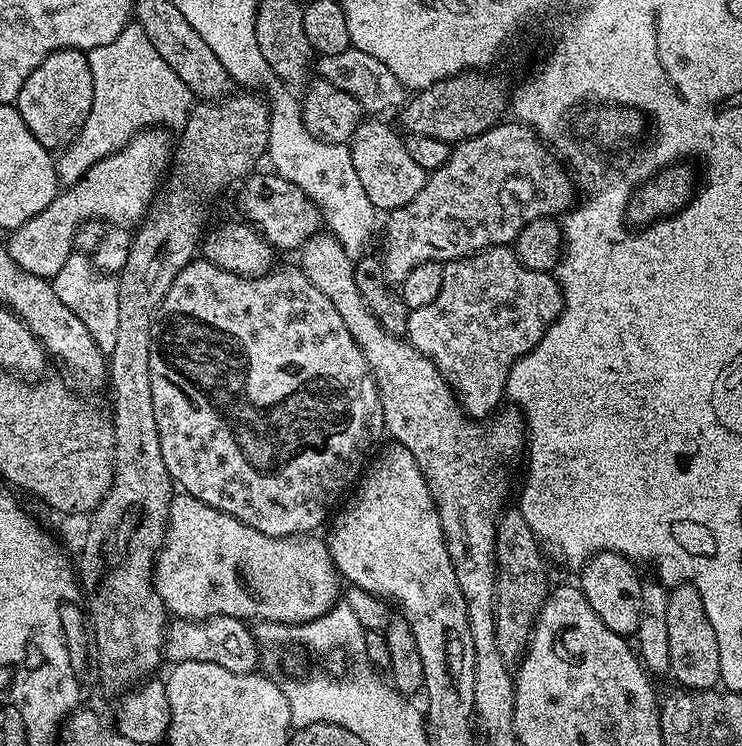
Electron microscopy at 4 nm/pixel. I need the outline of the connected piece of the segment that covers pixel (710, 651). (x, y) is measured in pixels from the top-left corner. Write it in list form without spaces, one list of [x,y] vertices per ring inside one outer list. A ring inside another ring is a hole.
[[[691,582],[677,584],[669,591],[666,623],[670,637],[668,670],[671,679],[676,679],[675,683],[682,688],[697,688],[703,692],[715,689],[721,683],[718,638],[714,634],[714,626],[710,626],[706,606],[702,606],[702,598]]]

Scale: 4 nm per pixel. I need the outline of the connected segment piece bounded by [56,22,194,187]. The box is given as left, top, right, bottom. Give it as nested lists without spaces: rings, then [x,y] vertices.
[[[130,22],[114,40],[106,46],[89,49],[88,61],[90,72],[94,83],[94,102],[91,103],[91,112],[87,116],[83,130],[77,136],[76,144],[69,145],[63,149],[56,160],[56,179],[59,185],[68,187],[80,180],[81,175],[89,169],[96,161],[108,157],[117,152],[137,133],[151,128],[173,128],[183,127],[188,115],[194,106],[194,97],[189,87],[182,82],[182,78],[171,70],[162,56],[154,50],[150,38],[142,30],[140,24]]]

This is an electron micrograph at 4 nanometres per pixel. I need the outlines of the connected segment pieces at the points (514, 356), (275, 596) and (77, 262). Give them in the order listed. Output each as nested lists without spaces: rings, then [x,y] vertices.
[[[501,246],[498,248],[487,248],[481,252],[476,252],[473,256],[463,256],[457,260],[449,260],[444,264],[442,290],[438,290],[438,298],[434,298],[434,302],[430,302],[426,306],[418,306],[409,311],[408,334],[406,339],[408,343],[419,350],[423,356],[430,358],[434,362],[436,369],[444,375],[444,379],[448,381],[452,391],[455,392],[461,408],[464,409],[464,415],[471,419],[481,421],[483,418],[495,413],[497,409],[501,407],[500,399],[502,401],[505,399],[508,391],[508,375],[514,366],[514,362],[522,359],[530,350],[534,350],[534,346],[538,346],[542,334],[555,322],[562,309],[564,309],[564,295],[560,289],[560,283],[556,280],[552,272],[530,270],[518,260],[515,251],[513,251],[511,247]]]
[[[187,494],[173,495],[170,502],[170,510],[168,511],[168,533],[164,535],[164,544],[156,556],[156,566],[154,569],[156,593],[162,598],[165,609],[173,617],[181,620],[209,620],[215,616],[229,616],[230,618],[238,618],[245,622],[269,620],[270,622],[278,622],[279,624],[287,624],[289,626],[293,624],[305,624],[330,611],[342,596],[342,577],[336,571],[334,562],[330,558],[330,550],[327,543],[321,537],[319,540],[318,537],[319,535],[316,534],[301,534],[299,536],[271,536],[270,534],[262,534],[258,530],[254,530],[254,526],[246,526],[238,518],[234,518],[225,512],[220,512],[216,508],[206,506],[206,502],[202,502],[198,498]]]
[[[73,250],[70,258],[62,265],[62,270],[51,279],[54,294],[62,298],[69,310],[74,310],[78,318],[90,330],[90,338],[107,354],[114,350],[118,335],[118,280],[115,275],[102,274],[93,264],[93,257]]]

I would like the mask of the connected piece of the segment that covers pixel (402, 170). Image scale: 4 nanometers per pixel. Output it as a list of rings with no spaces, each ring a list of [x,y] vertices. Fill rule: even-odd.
[[[361,119],[360,125],[352,135],[350,147],[354,158],[354,170],[366,190],[366,198],[370,198],[377,210],[391,210],[406,206],[406,202],[410,202],[410,198],[414,198],[414,194],[422,190],[422,186],[428,181],[428,173],[422,166],[418,166],[418,162],[414,162],[405,137],[395,127],[392,129],[380,120],[383,119]]]

